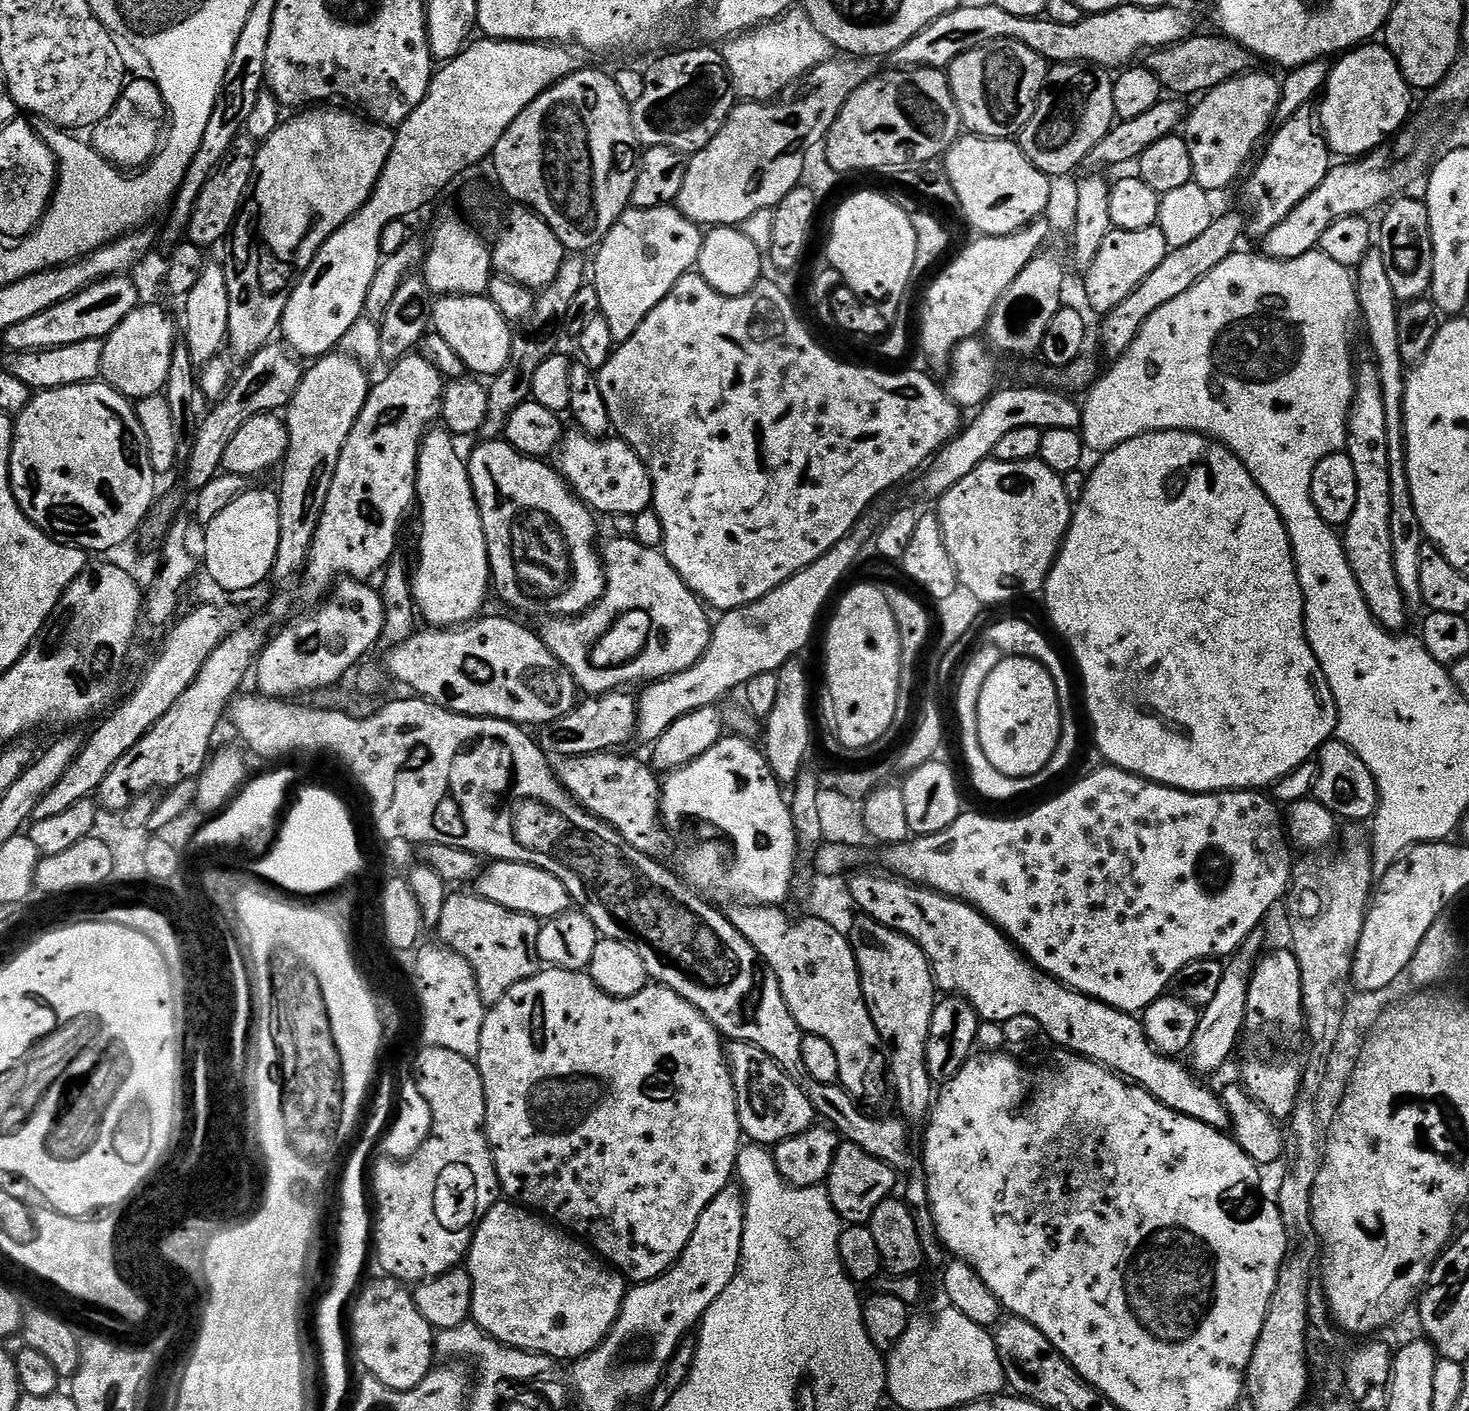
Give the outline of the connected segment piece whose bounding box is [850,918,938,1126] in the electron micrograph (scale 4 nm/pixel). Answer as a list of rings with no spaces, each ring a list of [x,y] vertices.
[[[871,918],[861,921],[856,933],[851,933],[850,943],[856,953],[864,1001],[888,1055],[894,1104],[896,1100],[899,1115],[909,1125],[923,1125],[934,1103],[934,1082],[930,1070],[926,1070],[926,1046],[930,1022],[938,1003],[936,979],[932,977],[926,954],[909,936],[885,928]]]

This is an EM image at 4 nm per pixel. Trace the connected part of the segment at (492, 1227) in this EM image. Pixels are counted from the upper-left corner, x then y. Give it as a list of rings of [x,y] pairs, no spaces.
[[[497,1202],[480,1220],[476,1232],[472,1235],[472,1244],[468,1247],[466,1267],[472,1279],[471,1319],[479,1328],[510,1348],[520,1348],[524,1352],[538,1352],[541,1356],[552,1357],[556,1362],[560,1362],[560,1360],[575,1362],[581,1356],[589,1356],[607,1338],[608,1331],[615,1326],[624,1305],[626,1281],[615,1268],[605,1263],[587,1243],[581,1242],[575,1235],[561,1230],[555,1223],[541,1218],[537,1213],[515,1202]]]

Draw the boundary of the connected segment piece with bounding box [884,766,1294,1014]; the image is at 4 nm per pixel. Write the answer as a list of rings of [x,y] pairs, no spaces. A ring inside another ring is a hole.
[[[1103,766],[1065,790],[1061,796],[1045,802],[1021,820],[995,820],[992,816],[979,816],[965,811],[949,828],[938,834],[909,838],[902,844],[887,849],[884,864],[889,873],[911,883],[932,889],[941,896],[959,898],[980,911],[992,921],[1019,951],[1023,952],[1042,972],[1053,976],[1061,984],[1114,1006],[1123,1012],[1143,1013],[1145,1008],[1169,991],[1172,979],[1190,962],[1228,958],[1244,945],[1244,939],[1261,927],[1264,915],[1285,899],[1292,882],[1293,849],[1286,835],[1286,820],[1271,795],[1260,790],[1242,792],[1184,792],[1180,788],[1167,788],[1152,780],[1143,780],[1133,772]]]

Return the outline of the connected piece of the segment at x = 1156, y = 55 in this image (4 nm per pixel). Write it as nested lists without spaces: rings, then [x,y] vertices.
[[[1193,34],[1188,39],[1171,44],[1165,48],[1149,51],[1146,56],[1146,67],[1158,78],[1161,89],[1176,98],[1184,96],[1199,97],[1214,86],[1226,82],[1235,76],[1243,76],[1249,71],[1250,53],[1238,42],[1227,36],[1213,34],[1200,36]]]

